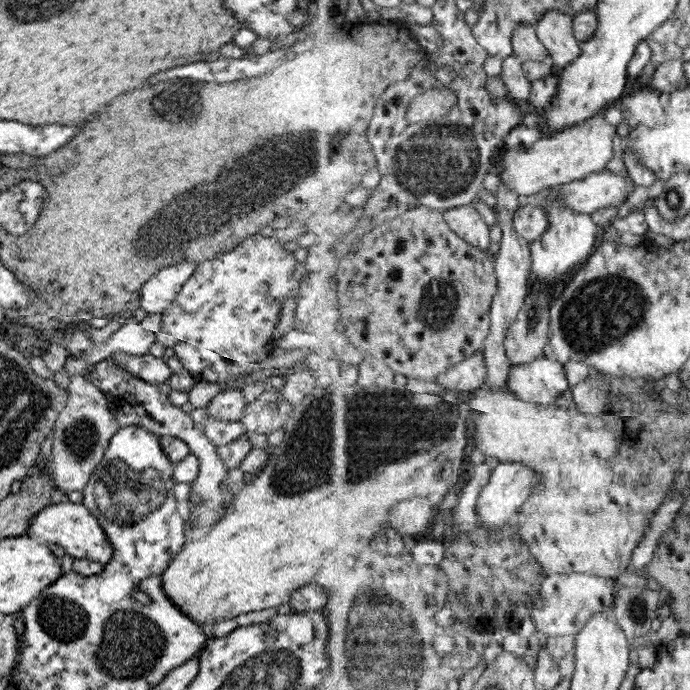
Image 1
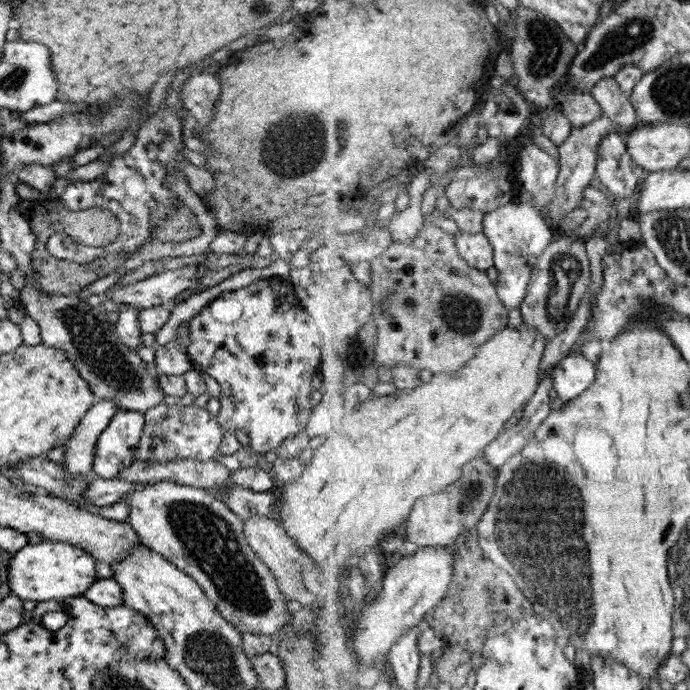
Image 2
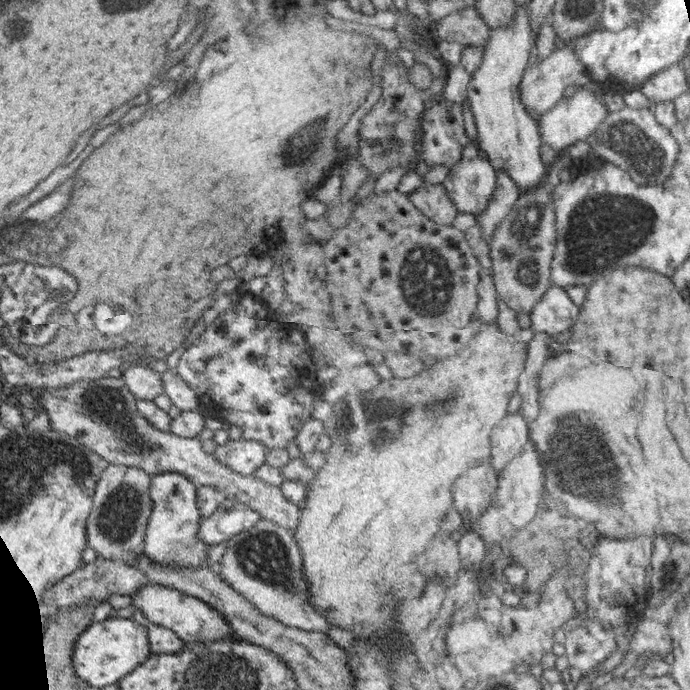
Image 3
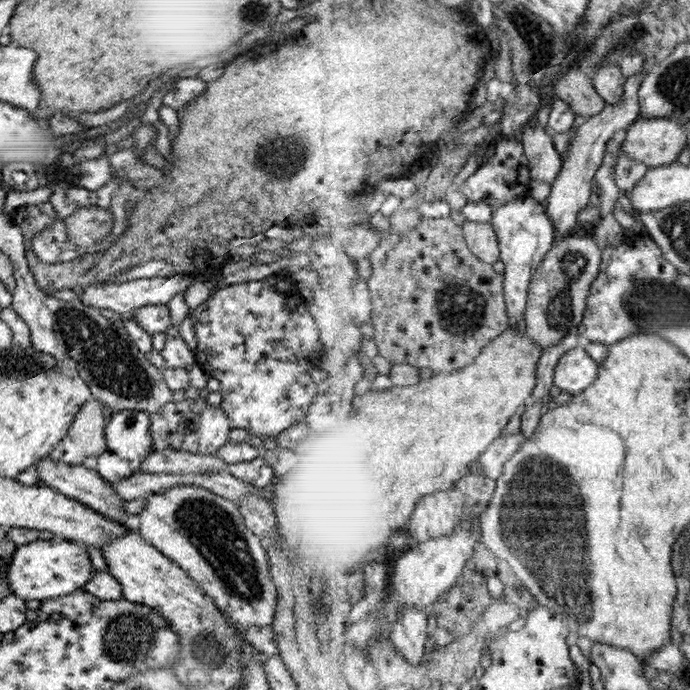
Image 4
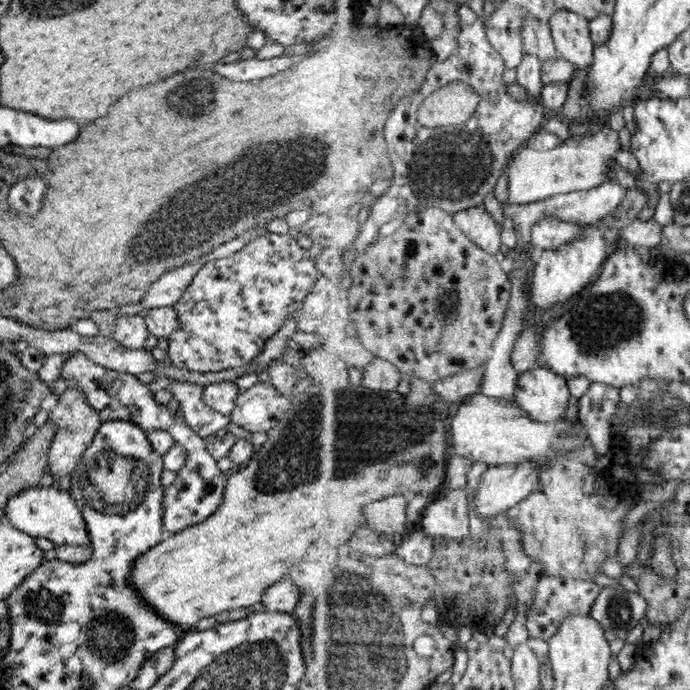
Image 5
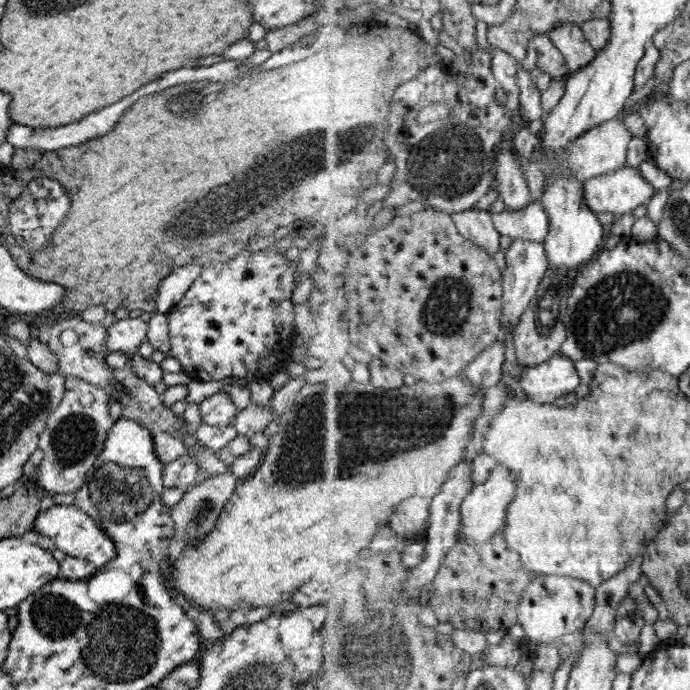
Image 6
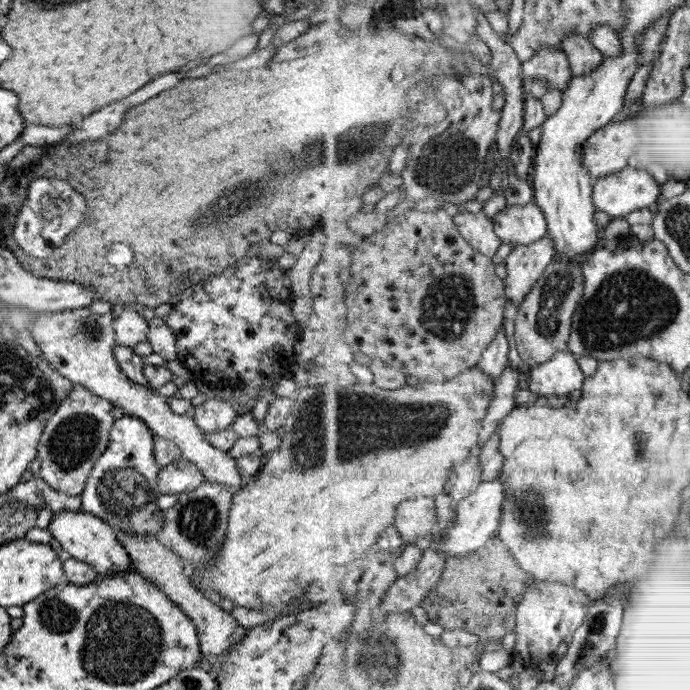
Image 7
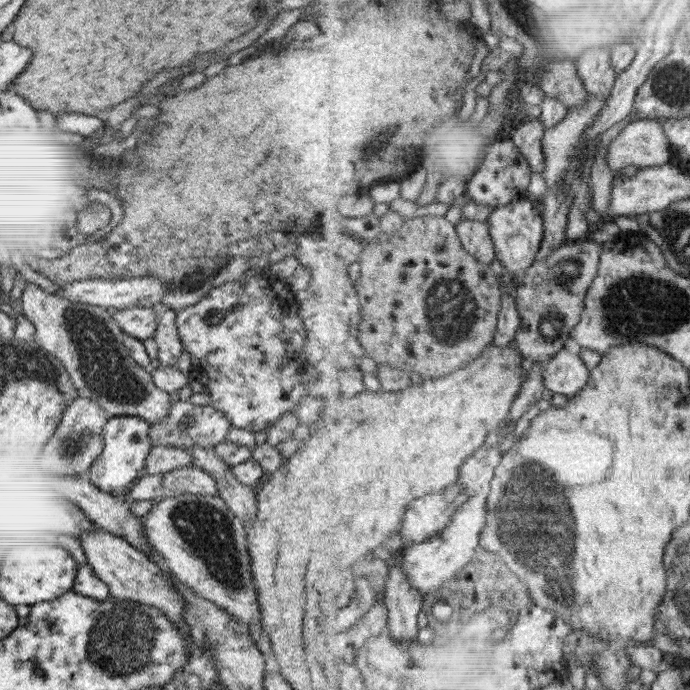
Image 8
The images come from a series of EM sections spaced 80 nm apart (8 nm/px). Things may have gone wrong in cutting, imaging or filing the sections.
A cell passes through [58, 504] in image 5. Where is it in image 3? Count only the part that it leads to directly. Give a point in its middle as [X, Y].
[193, 622]

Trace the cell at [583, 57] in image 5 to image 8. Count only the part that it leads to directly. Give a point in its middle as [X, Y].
[595, 65]

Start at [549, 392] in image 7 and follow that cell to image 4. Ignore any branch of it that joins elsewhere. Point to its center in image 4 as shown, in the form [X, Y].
[577, 372]

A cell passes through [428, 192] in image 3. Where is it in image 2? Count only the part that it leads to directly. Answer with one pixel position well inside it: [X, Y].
[475, 247]

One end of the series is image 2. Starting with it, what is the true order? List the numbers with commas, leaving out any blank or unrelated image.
2, 4, 8, 3, 7, 6, 1, 5

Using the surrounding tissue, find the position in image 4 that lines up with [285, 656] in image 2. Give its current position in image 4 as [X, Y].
[291, 653]

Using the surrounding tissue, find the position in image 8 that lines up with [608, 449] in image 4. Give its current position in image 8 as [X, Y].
[602, 452]

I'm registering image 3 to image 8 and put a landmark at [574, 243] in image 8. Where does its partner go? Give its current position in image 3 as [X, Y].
[529, 184]

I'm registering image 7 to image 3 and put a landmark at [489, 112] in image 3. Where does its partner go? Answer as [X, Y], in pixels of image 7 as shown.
[555, 163]

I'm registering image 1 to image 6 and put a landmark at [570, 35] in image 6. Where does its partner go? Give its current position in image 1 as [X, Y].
[562, 34]

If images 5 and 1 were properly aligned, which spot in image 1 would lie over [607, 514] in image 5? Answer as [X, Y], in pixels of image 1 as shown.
[621, 506]

